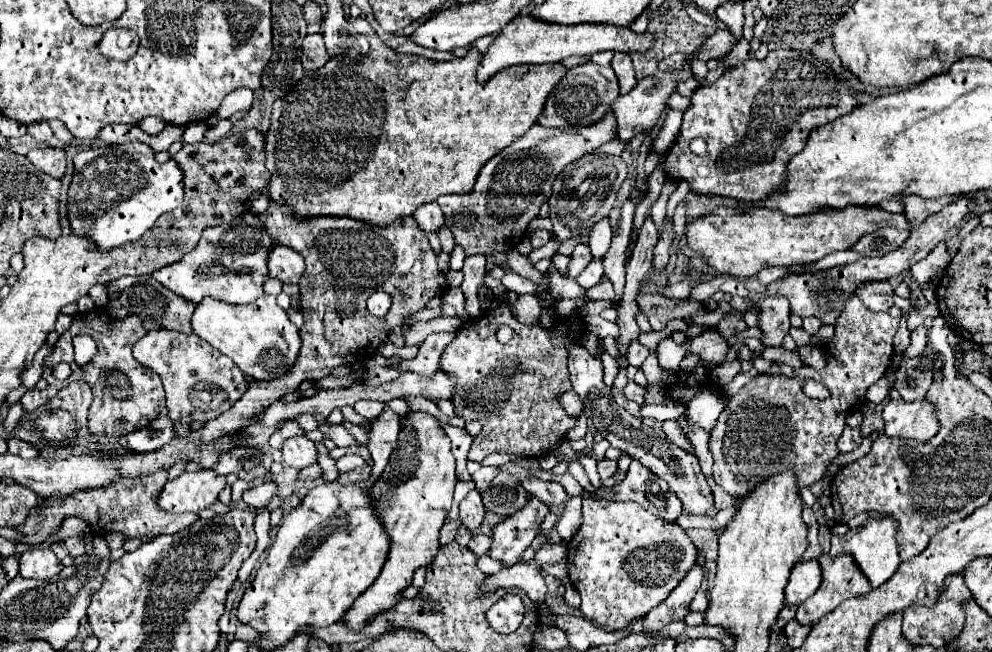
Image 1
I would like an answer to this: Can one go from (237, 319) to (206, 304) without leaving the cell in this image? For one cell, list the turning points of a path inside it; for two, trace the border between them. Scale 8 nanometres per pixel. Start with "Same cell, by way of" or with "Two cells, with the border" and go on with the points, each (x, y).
Same cell, by way of (222, 313)

